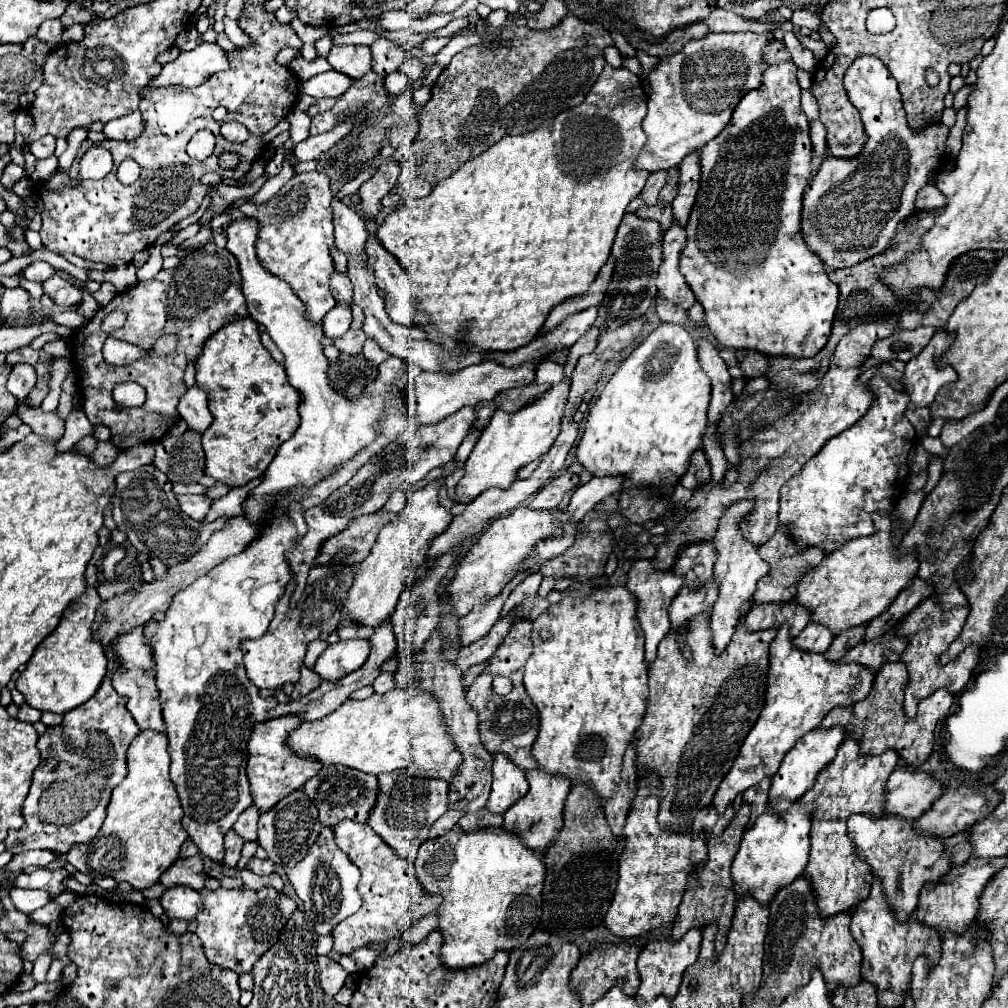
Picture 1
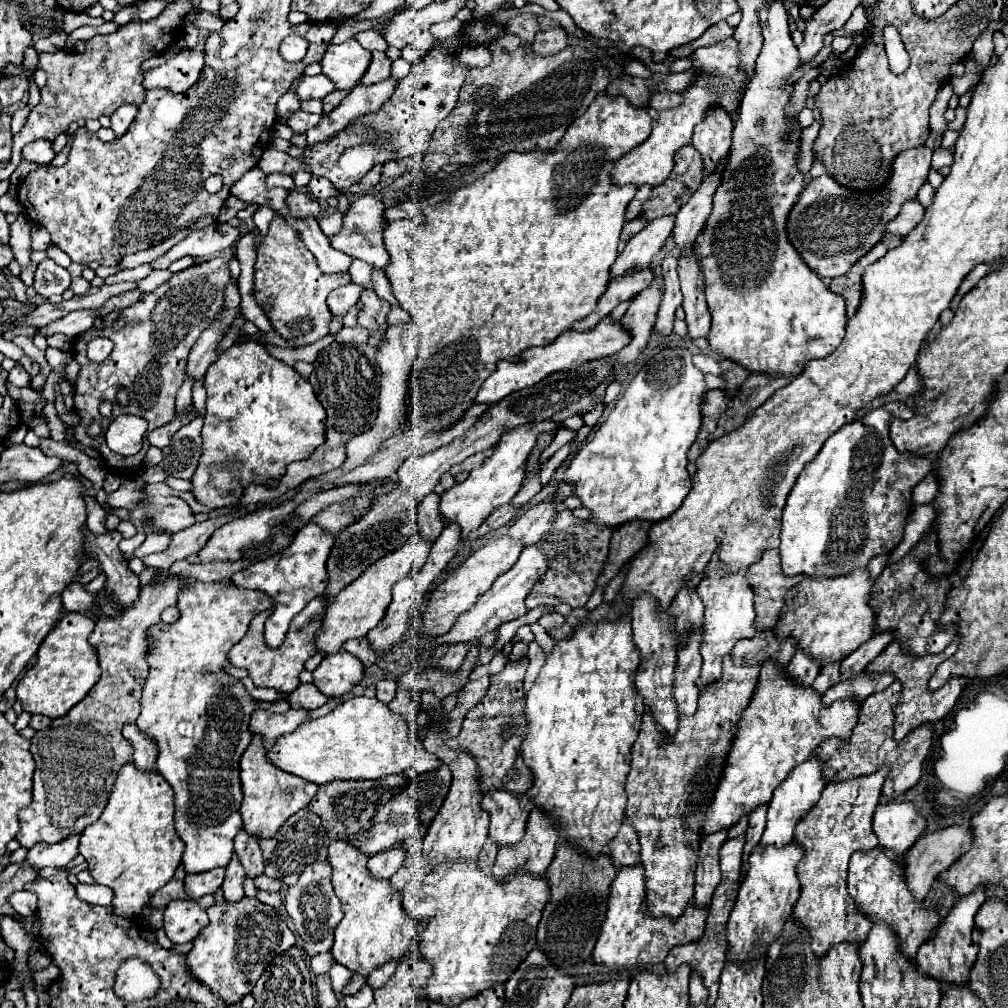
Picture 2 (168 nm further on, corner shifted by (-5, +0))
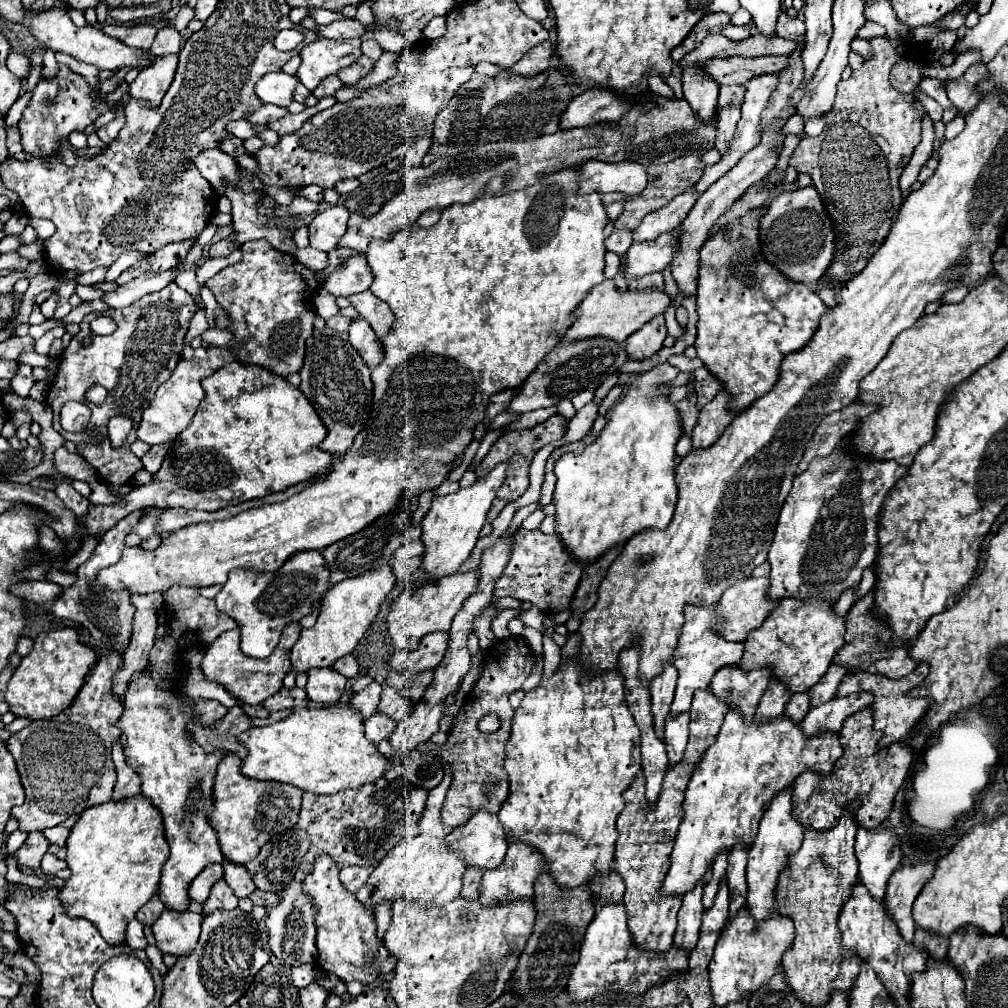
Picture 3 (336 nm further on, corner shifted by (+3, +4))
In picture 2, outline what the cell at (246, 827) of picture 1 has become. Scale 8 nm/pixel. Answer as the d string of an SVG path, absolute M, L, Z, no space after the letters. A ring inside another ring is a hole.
M240 830L234 838L234 852L240 858L240 864L246 870L248 878L258 878L264 872L264 860L258 846L258 840L252 840L244 830Z

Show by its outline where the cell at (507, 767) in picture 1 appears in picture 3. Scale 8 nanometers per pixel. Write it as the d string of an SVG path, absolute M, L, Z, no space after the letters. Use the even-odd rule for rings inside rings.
M476 810L466 824L454 828L448 834L448 842L454 850L464 854L462 858L468 866L482 870L500 866L508 850L506 832L500 828L498 816L486 810Z

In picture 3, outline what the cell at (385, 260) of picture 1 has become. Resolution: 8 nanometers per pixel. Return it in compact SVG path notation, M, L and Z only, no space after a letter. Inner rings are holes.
M336 204L318 212L314 220L308 224L310 246L322 252L336 250L340 236L344 236L348 228L348 218L350 218L350 212L344 204Z

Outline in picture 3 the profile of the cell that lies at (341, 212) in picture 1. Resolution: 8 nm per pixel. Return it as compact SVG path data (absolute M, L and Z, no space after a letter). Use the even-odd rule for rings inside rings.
M362 316L352 320L350 342L362 354L362 358L366 360L366 364L370 368L376 368L382 362L382 352L380 352L378 340L376 340L376 334L374 334L370 324Z

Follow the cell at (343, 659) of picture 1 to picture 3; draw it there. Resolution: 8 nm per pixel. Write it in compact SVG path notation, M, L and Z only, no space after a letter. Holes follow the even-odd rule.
M312 668L308 672L306 694L318 704L336 704L344 692L346 678L334 668Z

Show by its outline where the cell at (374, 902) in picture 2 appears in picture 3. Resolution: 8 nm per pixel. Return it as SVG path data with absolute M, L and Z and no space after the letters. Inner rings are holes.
M320 854L314 860L314 870L304 880L304 892L310 894L316 902L318 916L316 916L316 948L318 960L316 964L324 972L332 972L340 976L342 982L374 982L380 974L390 974L396 968L396 956L388 952L382 940L376 934L376 918L374 908L368 908L356 900L356 894L346 892L344 884L340 884L336 862L328 854Z

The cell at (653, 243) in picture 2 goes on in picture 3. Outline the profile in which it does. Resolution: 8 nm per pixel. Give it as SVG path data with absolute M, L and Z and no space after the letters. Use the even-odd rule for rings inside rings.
M690 188L690 192L684 192L682 196L676 196L676 200L672 200L664 208L644 216L640 226L634 230L634 240L636 242L656 240L656 236L678 228L682 224L684 216L694 206L694 202L696 202L696 196L692 196L692 188Z

